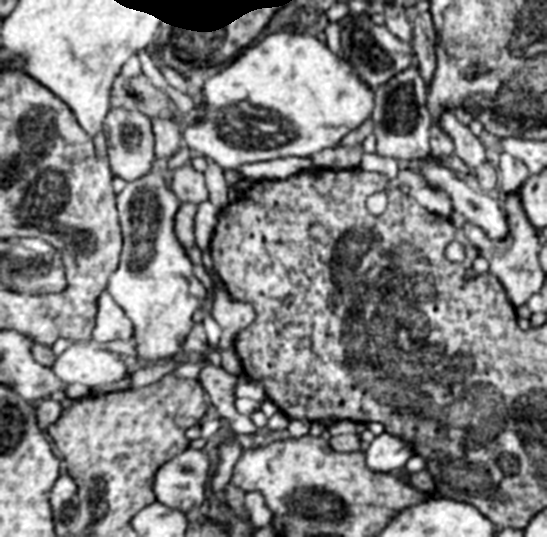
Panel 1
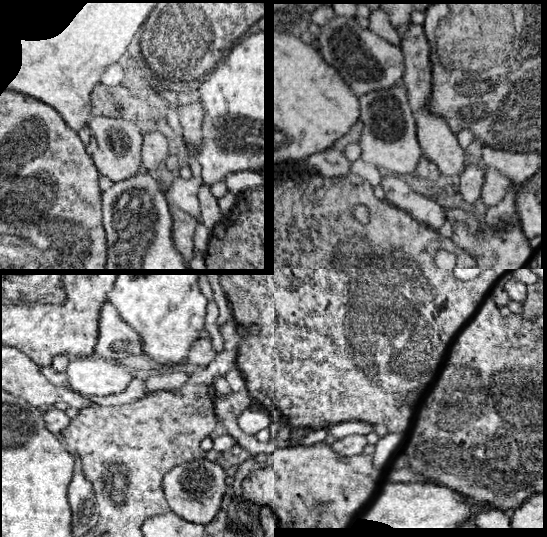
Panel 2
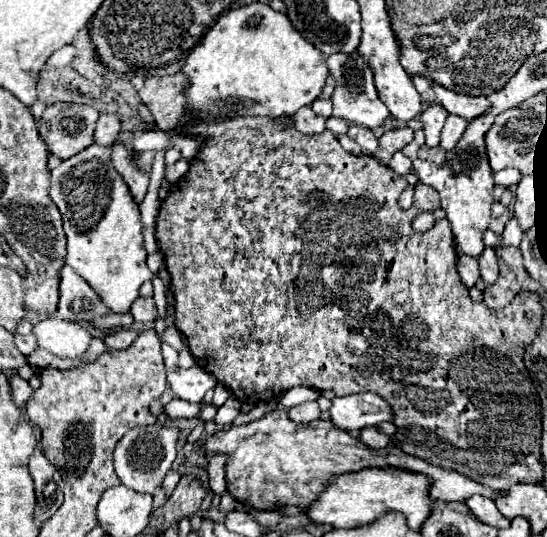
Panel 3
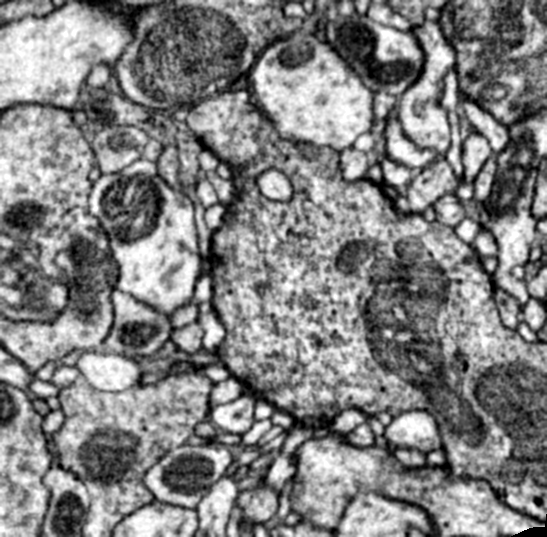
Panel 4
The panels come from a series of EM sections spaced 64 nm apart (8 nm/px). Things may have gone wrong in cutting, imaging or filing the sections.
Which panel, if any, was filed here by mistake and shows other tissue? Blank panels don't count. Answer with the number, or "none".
none

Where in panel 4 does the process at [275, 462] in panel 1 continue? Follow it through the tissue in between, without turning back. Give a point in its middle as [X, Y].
[330, 473]

